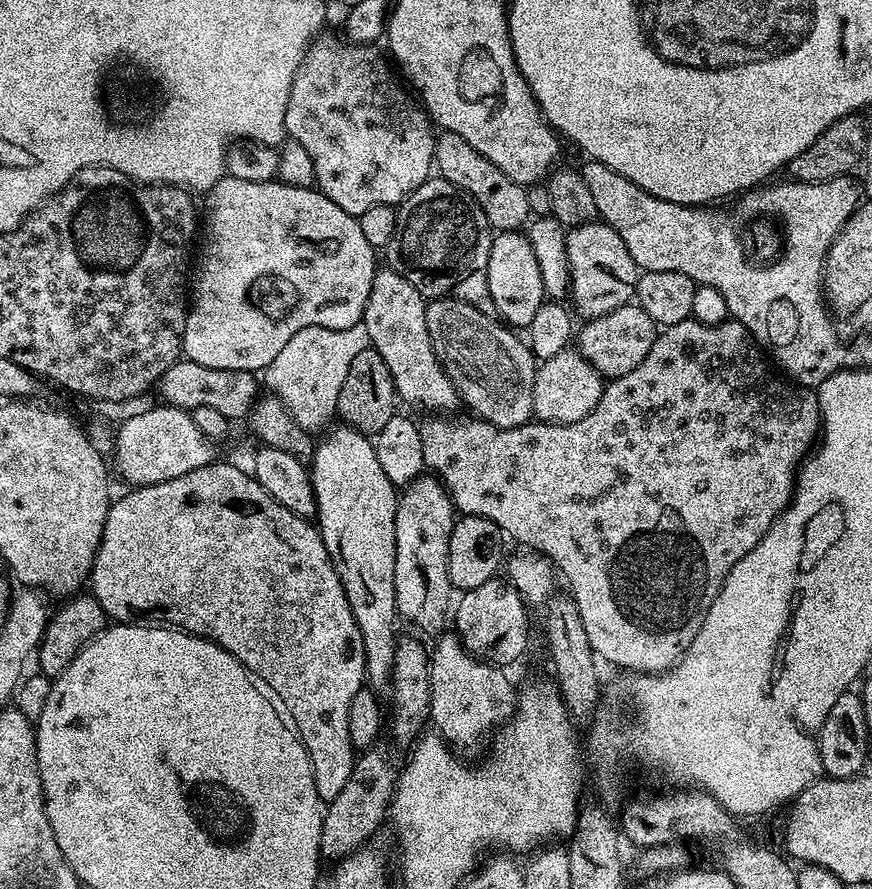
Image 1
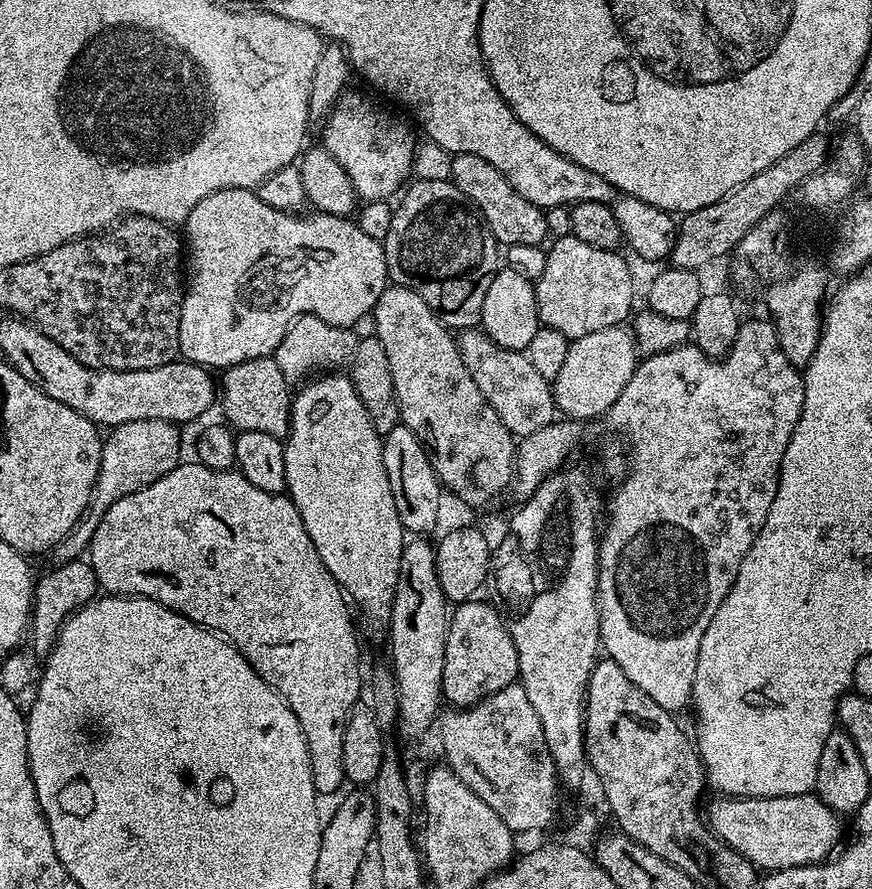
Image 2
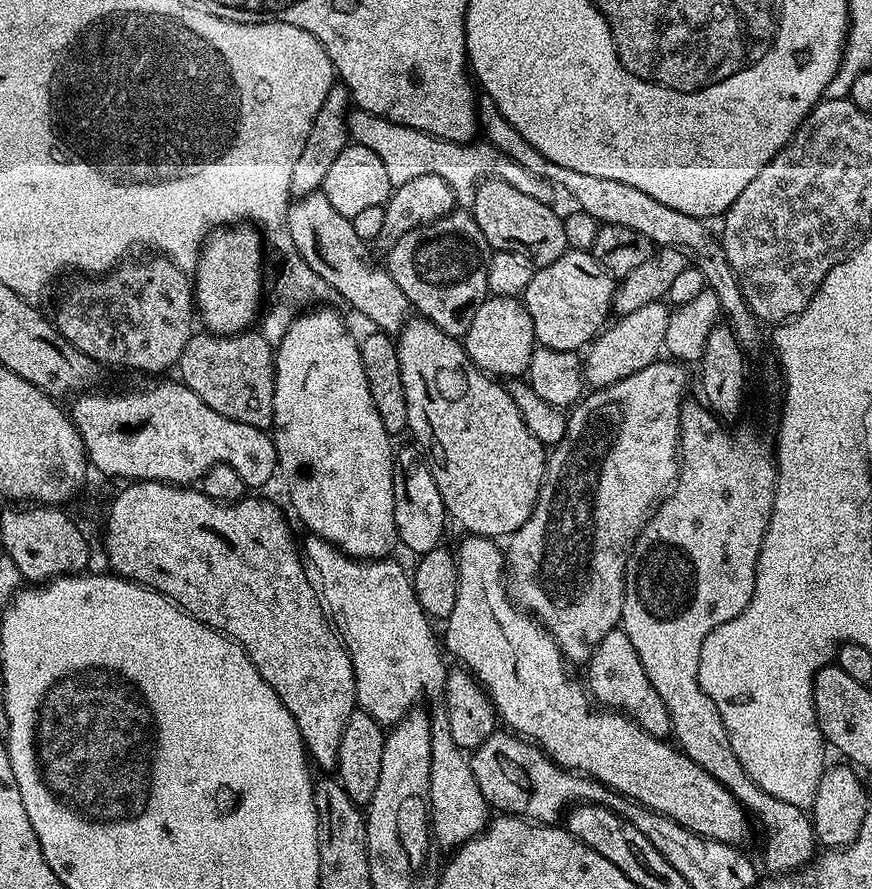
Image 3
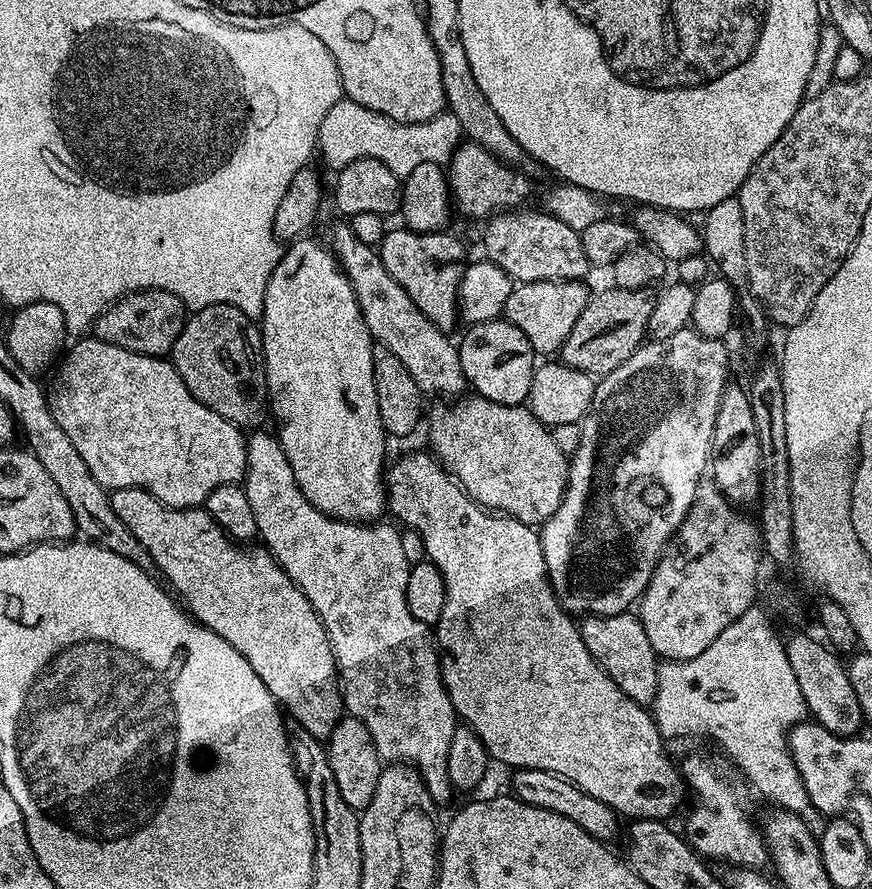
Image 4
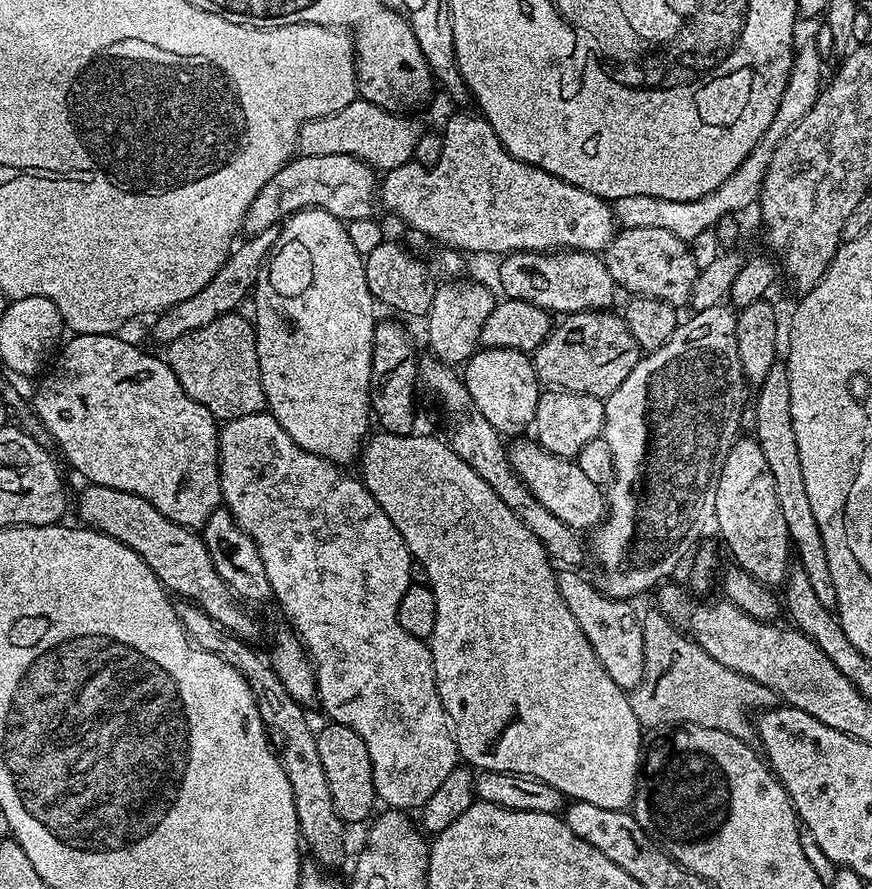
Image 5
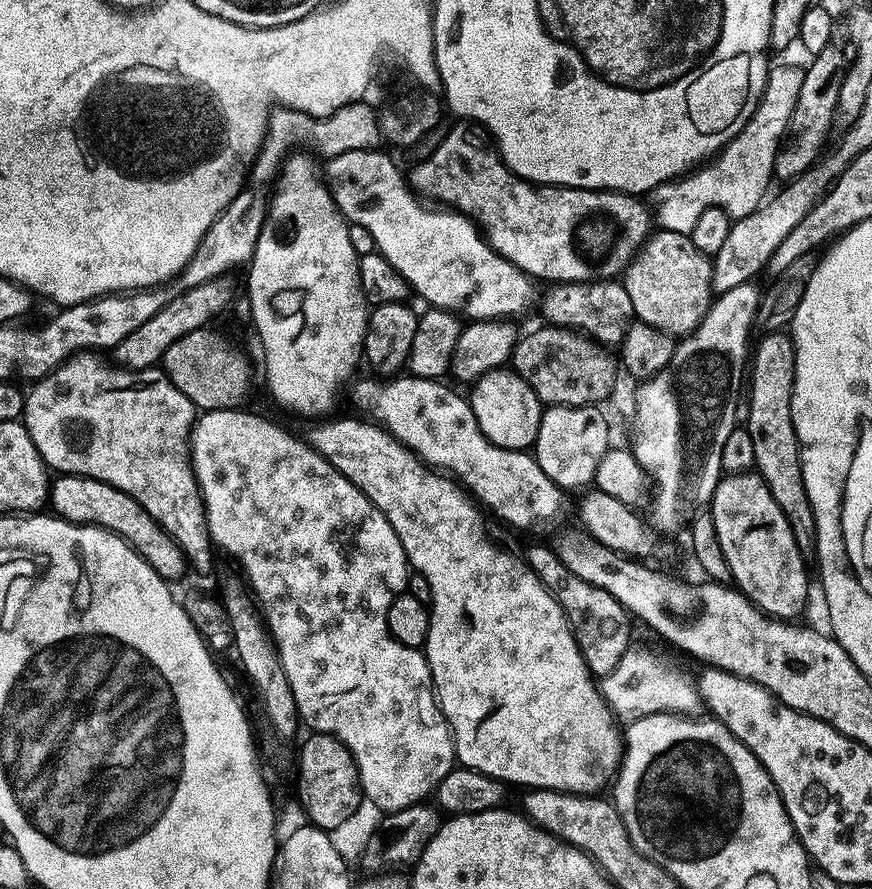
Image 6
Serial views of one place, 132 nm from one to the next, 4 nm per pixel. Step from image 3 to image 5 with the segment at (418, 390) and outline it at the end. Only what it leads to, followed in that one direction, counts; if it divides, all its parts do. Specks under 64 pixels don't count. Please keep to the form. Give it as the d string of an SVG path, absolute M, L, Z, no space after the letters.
M531 439L519 440L508 448L508 460L521 482L532 491L534 498L538 498L538 502L542 502L542 506L546 506L546 510L550 510L550 514L562 518L566 526L577 530L591 530L603 521L606 496L601 485L590 482L590 477L569 457L550 454Z

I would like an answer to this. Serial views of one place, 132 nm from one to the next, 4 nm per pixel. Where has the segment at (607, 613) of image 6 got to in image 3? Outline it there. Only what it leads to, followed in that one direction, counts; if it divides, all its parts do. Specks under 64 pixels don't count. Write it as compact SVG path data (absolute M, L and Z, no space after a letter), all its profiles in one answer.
M616 627L613 632L606 634L606 638L602 638L602 642L598 642L594 654L588 659L586 671L586 687L591 699L600 703L597 705L623 712L652 736L664 738L671 733L672 719L666 710L666 702L658 698L658 690L654 690L650 678L646 678L638 650L634 650L630 638L626 638L623 627Z

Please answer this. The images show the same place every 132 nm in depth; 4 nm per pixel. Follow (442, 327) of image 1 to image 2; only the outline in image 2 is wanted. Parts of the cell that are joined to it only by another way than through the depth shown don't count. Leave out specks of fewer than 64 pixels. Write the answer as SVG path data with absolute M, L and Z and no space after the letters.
M479 327L463 329L459 333L458 343L462 362L466 362L466 370L470 370L470 378L474 378L478 390L482 390L482 398L494 406L498 418L502 418L506 430L510 430L513 437L523 438L534 434L557 419L558 409L552 397L551 383L538 374L527 351L515 352L498 346L498 342L494 342Z

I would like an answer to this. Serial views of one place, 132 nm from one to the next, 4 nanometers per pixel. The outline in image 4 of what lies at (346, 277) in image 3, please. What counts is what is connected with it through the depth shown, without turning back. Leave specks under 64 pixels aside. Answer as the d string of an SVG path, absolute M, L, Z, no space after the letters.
M344 222L344 224L333 226L330 247L336 253L340 268L347 274L348 281L354 286L354 294L358 298L362 318L370 330L373 341L376 344L386 345L402 361L402 366L406 366L406 370L410 370L410 378L414 378L414 382L418 382L421 393L433 392L434 395L440 396L436 398L459 397L465 391L466 381L460 361L460 349L454 340L451 340L453 337L449 333L438 330L438 326L434 326L434 322L430 322L430 318L426 318L426 314L422 314L422 310L418 310L418 306L414 306L414 302L410 302L410 294L406 294L406 290L402 290L402 286L398 286L398 282L394 282L394 278L390 278L379 251L373 245L358 242L358 238L354 238L351 223Z

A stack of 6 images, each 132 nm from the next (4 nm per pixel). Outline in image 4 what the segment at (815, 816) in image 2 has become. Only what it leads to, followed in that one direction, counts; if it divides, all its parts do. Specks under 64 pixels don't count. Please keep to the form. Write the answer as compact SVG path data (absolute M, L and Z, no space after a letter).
M431 451L408 452L396 465L389 467L386 472L386 508L393 512L402 523L411 531L417 532L425 546L427 559L442 574L446 582L446 606L442 606L442 618L434 625L434 639L438 645L440 657L440 677L444 679L446 690L450 694L450 702L454 706L457 717L467 727L478 734L478 738L486 746L489 757L500 764L509 764L509 769L533 768L546 770L556 776L569 780L586 794L598 798L598 802L606 802L616 813L624 818L639 818L642 820L667 821L668 815L686 800L686 785L681 776L679 767L668 757L664 749L665 737L661 736L660 729L656 727L653 713L645 705L634 702L614 686L614 682L598 666L598 662L586 650L586 642L582 642L577 621L558 602L548 580L546 558L542 554L542 542L539 531L533 525L518 522L512 516L505 516L503 512L493 512L484 508L477 500L472 500L461 488L457 480L452 479L439 460Z

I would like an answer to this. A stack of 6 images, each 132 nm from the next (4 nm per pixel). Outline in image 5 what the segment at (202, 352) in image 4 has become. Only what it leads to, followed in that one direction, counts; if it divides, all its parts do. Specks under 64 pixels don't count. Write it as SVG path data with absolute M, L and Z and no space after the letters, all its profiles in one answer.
M227 312L222 318L214 318L210 326L190 330L166 346L166 359L174 378L186 390L194 402L206 406L217 421L246 418L255 412L265 411L264 387L258 366L256 329L253 321L236 312Z

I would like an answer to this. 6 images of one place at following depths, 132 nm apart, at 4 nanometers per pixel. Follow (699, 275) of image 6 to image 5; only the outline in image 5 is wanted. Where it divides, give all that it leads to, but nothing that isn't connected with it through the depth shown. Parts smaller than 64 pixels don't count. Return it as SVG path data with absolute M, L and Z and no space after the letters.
M626 228L617 231L616 237L612 239L607 248L602 253L602 259L606 270L610 270L610 278L616 284L617 289L628 291L628 294L632 296L653 296L655 300L667 300L669 304L673 306L681 306L680 304L687 305L692 299L692 287L696 281L696 273L698 271L694 258L692 257L692 249L689 241L682 238L674 238L674 234L670 234L670 230L638 230L637 228Z

